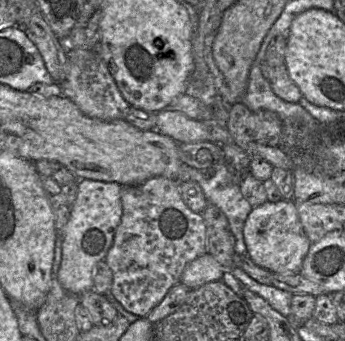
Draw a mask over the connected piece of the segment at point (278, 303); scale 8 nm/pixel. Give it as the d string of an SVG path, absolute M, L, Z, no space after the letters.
M233 267L230 272L241 284L264 298L275 310L283 316L289 316L291 313L291 299L293 294L278 289L272 285L265 285L251 278L246 272L239 267Z

